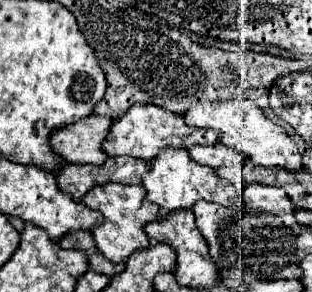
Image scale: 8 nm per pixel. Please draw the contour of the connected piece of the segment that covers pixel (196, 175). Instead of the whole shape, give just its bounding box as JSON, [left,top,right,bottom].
[142,147,238,211]

